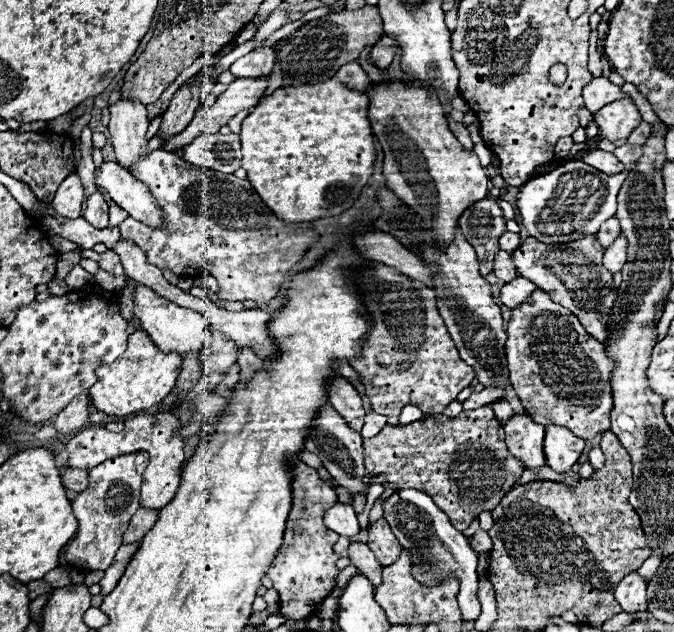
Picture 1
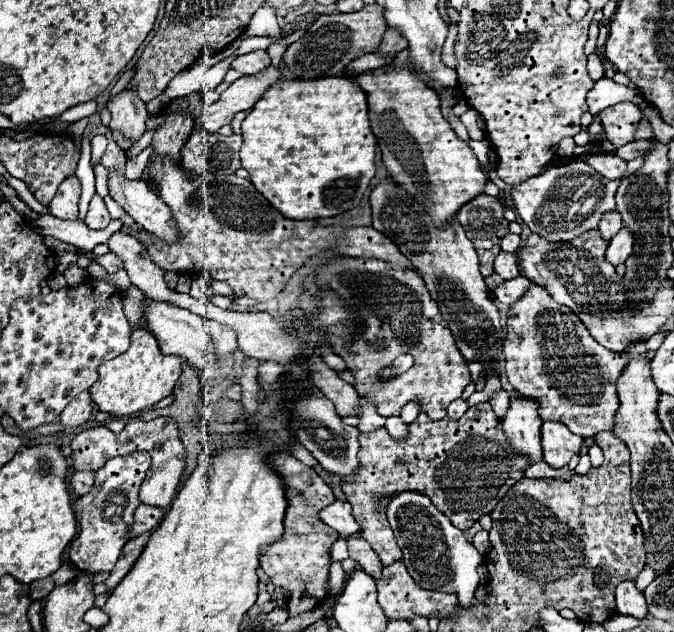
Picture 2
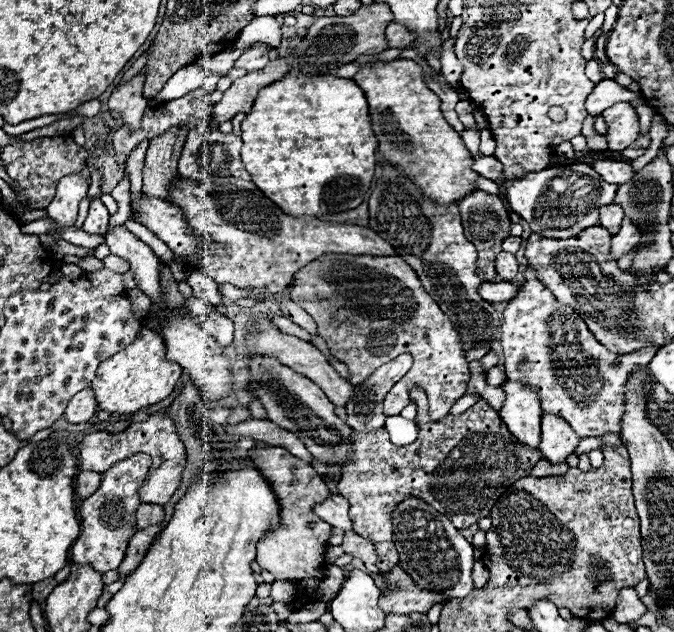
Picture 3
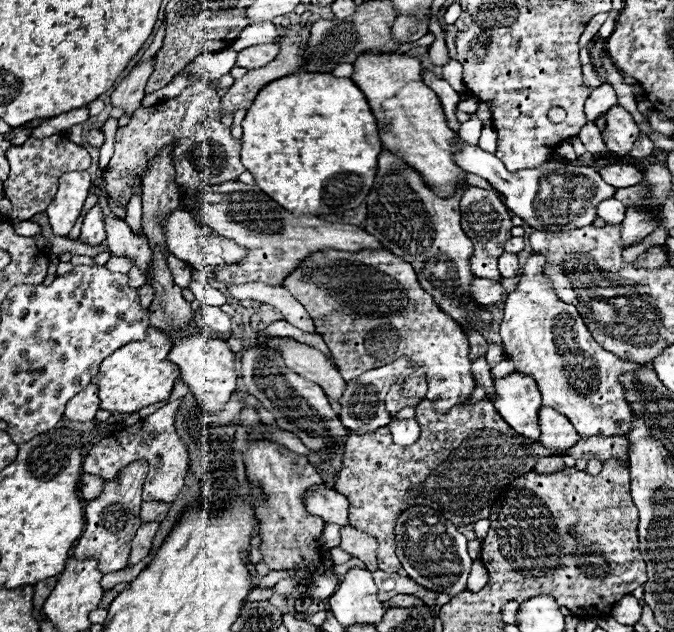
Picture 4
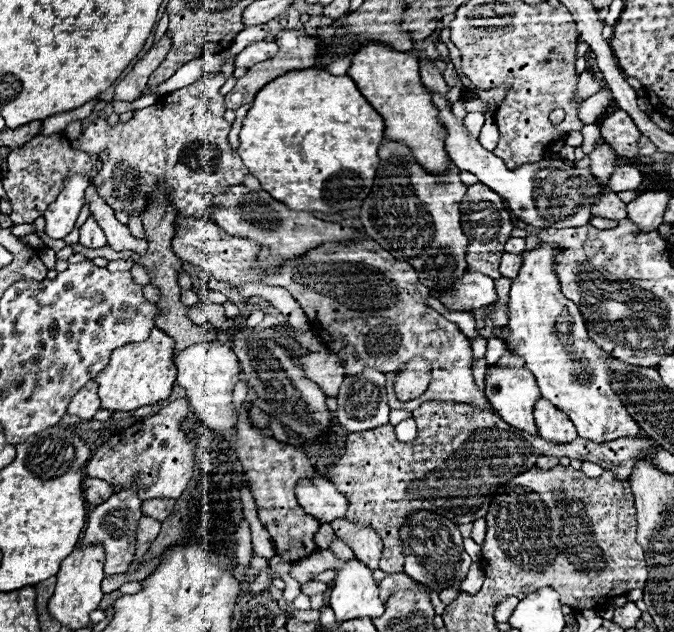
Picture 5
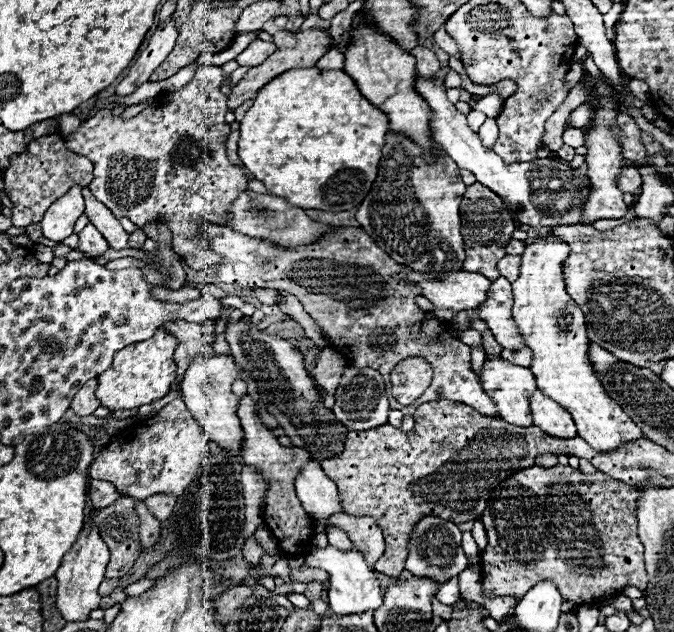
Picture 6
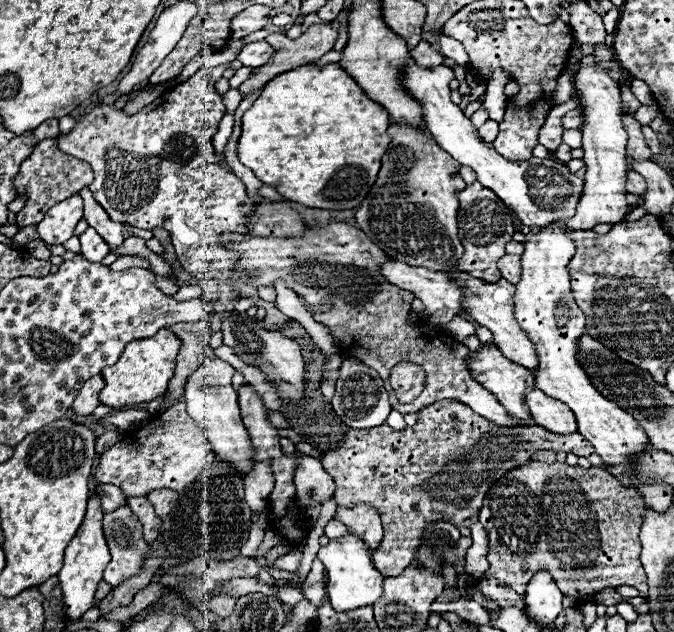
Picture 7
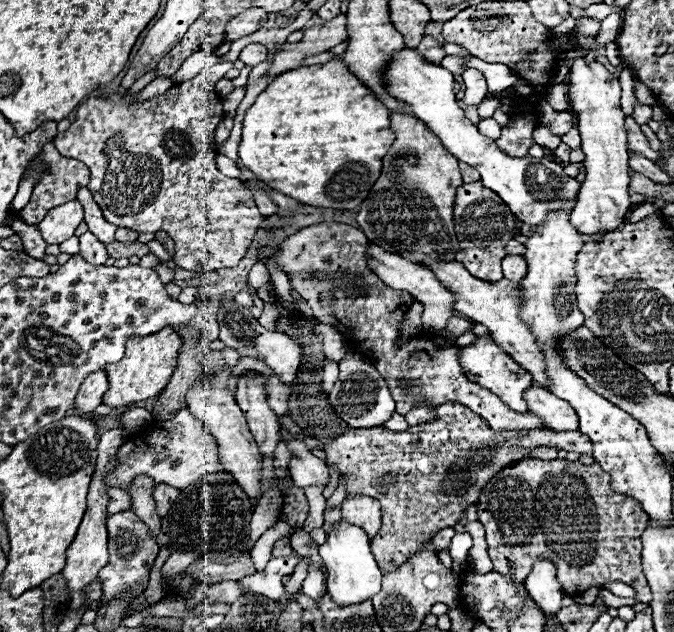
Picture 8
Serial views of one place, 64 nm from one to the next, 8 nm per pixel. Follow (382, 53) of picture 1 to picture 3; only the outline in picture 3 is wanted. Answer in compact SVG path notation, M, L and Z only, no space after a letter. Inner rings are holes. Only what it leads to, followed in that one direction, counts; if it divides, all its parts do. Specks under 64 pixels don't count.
M390 22L388 28L386 28L386 40L390 44L390 48L398 48L398 46L406 46L408 42L414 42L414 34L404 26L404 24L398 24L398 22Z

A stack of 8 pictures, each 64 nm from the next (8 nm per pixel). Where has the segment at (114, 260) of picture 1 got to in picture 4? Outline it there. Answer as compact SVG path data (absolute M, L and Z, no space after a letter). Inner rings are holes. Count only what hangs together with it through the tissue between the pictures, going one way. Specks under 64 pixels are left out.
M110 258L108 260L108 264L106 264L106 268L108 270L114 270L114 272L128 272L130 268L132 268L134 264L132 264L132 260L130 258Z

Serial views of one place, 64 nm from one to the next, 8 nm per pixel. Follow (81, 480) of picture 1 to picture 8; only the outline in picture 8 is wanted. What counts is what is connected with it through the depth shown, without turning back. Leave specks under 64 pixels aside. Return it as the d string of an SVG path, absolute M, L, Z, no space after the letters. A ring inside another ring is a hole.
M110 488L110 504L108 504L108 514L118 514L122 510L132 510L132 498L126 490L120 488Z

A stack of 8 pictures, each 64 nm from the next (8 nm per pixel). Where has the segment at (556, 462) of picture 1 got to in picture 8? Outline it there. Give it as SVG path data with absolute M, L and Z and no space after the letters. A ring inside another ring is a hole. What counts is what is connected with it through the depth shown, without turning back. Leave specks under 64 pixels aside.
M532 384L530 388L524 390L524 400L528 404L528 410L540 416L552 430L556 432L578 430L578 416L574 408L566 400L550 394L546 388Z

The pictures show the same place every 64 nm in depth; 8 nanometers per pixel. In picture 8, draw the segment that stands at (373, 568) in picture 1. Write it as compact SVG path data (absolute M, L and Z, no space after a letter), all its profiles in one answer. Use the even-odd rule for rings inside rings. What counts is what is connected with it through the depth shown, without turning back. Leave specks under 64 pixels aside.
M350 494L342 502L342 518L350 524L362 526L372 538L380 530L380 502L364 494Z

